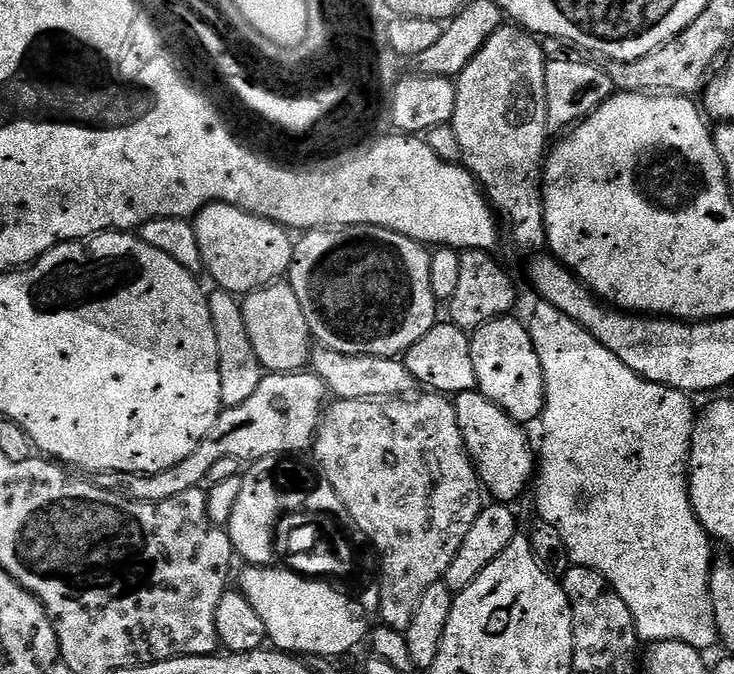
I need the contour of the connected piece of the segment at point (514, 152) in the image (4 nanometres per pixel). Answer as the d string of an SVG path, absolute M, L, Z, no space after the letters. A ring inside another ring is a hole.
M502 26L474 54L474 58L455 77L456 105L452 115L452 129L462 145L462 164L480 181L485 196L498 213L503 227L524 252L535 253L546 244L544 234L544 162L550 148L548 103L546 102L546 55L537 37L519 26Z

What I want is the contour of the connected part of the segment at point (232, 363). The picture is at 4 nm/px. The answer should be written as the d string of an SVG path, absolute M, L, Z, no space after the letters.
M223 290L209 291L207 298L210 318L214 322L214 338L218 338L218 378L222 382L220 403L224 408L238 407L258 389L266 373L258 362L258 354L254 354L254 345L246 330L243 303L233 293Z

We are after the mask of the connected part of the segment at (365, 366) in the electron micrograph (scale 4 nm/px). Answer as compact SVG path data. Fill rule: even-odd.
M320 346L311 353L310 368L337 400L408 398L418 388L414 374L406 370L403 359L394 356L351 356Z

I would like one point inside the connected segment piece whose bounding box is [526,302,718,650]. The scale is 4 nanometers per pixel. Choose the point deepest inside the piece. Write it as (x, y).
(623, 441)

